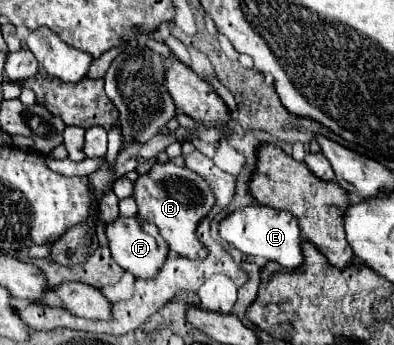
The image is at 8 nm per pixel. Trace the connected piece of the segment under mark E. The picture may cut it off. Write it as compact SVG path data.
M249 204L245 208L237 208L235 212L231 212L219 222L219 236L247 256L253 256L253 258L261 256L285 268L299 268L299 264L303 262L301 232L299 232L297 220L283 210L279 212L261 204Z

